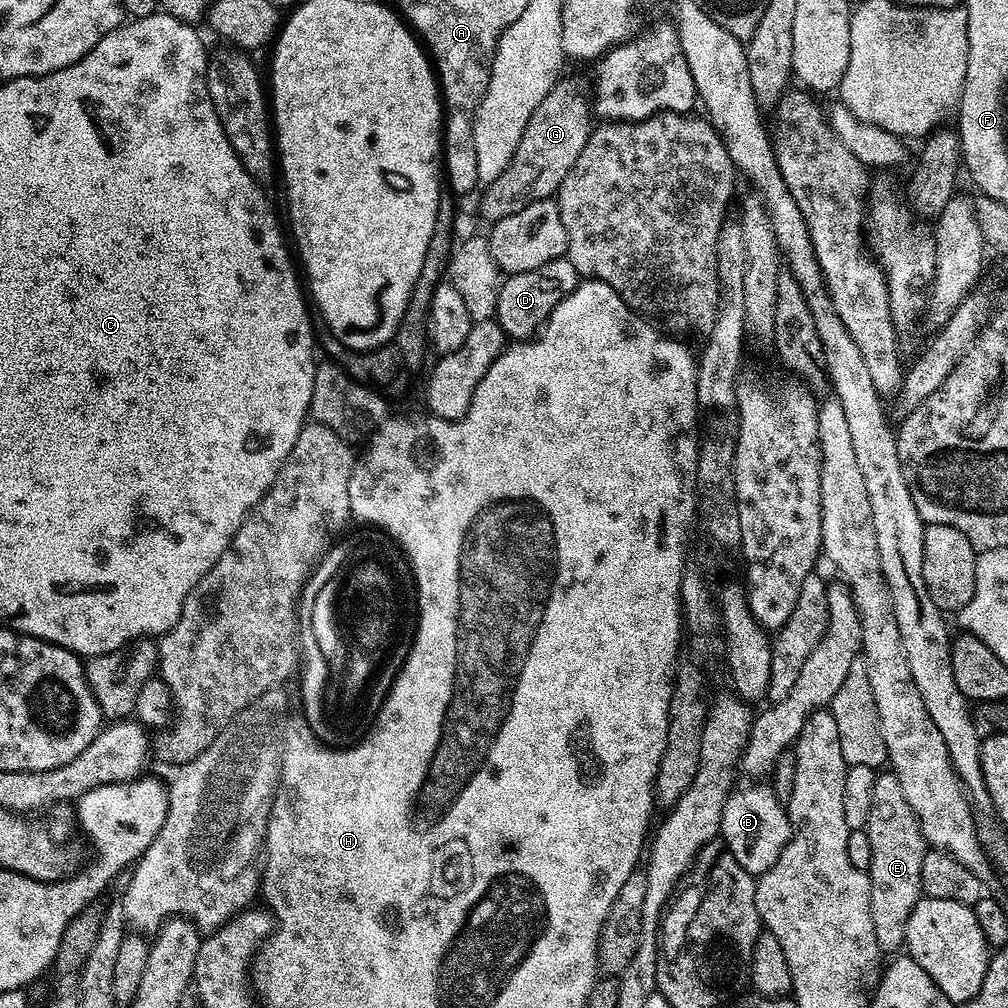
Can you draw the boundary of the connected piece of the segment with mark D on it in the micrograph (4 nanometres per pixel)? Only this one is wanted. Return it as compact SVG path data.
M566 258L546 262L546 266L538 266L538 270L511 273L501 283L494 320L509 341L531 340L547 324L548 316L555 310L560 300L575 292L581 282L582 277L578 270L574 270L574 266Z

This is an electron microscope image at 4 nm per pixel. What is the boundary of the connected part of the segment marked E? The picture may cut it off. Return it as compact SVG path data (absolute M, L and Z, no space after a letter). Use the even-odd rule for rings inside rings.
M890 770L881 771L877 775L874 784L874 806L866 831L870 838L870 850L874 850L874 858L867 870L868 877L872 879L874 934L878 934L878 942L885 953L896 954L905 947L904 939L910 916L916 903L922 899L922 858L926 858L930 845L924 839L914 810L910 810L910 802L906 802L906 794L902 794L902 782L898 782L898 778Z

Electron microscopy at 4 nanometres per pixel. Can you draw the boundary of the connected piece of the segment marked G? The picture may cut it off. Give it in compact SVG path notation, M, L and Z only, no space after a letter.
M557 80L550 94L538 102L538 110L530 114L530 122L526 122L522 142L518 142L518 150L514 150L510 166L506 166L504 173L484 190L481 214L488 222L495 222L510 218L510 214L518 214L518 210L526 210L526 206L539 200L553 199L562 178L566 178L574 162L578 162L578 154L582 154L588 144L593 127L594 104L589 93L587 96L576 80Z

